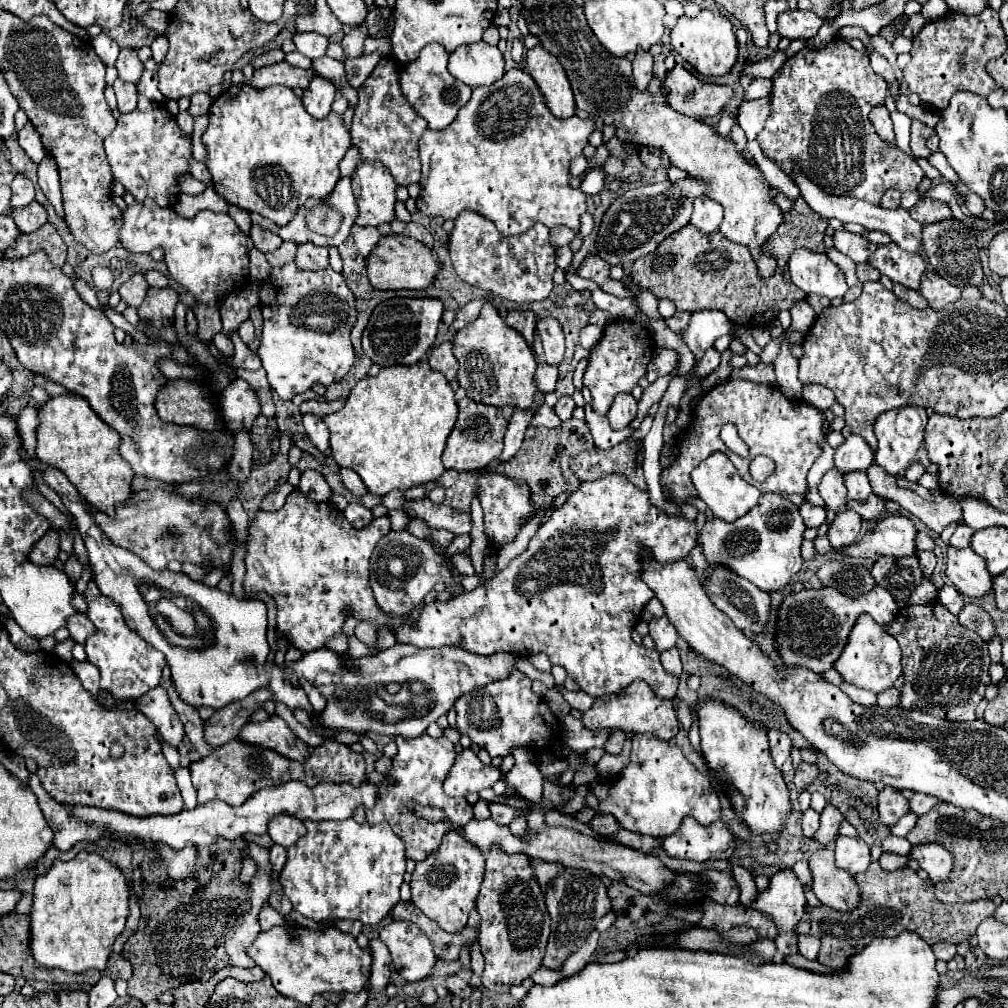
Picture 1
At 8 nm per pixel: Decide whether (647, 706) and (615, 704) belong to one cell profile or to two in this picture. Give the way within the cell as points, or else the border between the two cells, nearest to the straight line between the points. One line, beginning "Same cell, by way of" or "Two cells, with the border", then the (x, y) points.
Same cell, by way of (630, 710)

